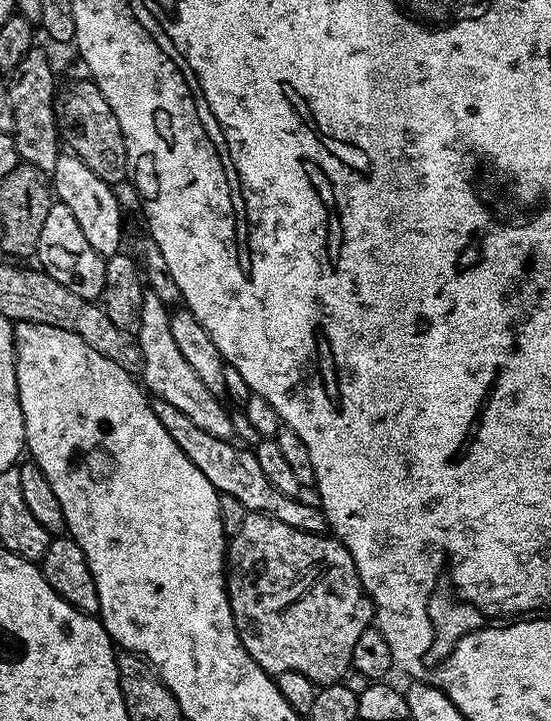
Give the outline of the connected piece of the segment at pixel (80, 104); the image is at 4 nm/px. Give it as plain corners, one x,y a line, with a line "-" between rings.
83,79
59,89
56,98
56,130
59,139
63,147
71,155
86,162
88,169
94,170
102,182
120,186
130,176
122,126
118,126
118,118
114,118
114,110
110,110
110,102
106,102
102,90
98,90
91,79

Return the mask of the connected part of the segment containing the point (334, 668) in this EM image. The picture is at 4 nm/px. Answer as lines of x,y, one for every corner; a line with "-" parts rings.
249,512
242,530
226,544
228,601
241,646
273,677
286,670
306,674
318,686
339,684
352,666
354,645
374,620
372,599
358,578
350,550
328,534
310,534
278,522
278,518

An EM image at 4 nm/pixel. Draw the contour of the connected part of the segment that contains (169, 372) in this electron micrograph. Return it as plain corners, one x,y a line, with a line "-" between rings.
152,290
145,291
142,318
135,330
136,343
142,350
142,384
155,399
170,402
174,410
182,410
194,426
206,430
206,434
214,434
214,438
232,440
232,420
223,408
221,397
210,394
201,380
194,375
194,370
187,364
186,358
178,351
174,342
174,333
170,331
170,308
160,301
160,296

